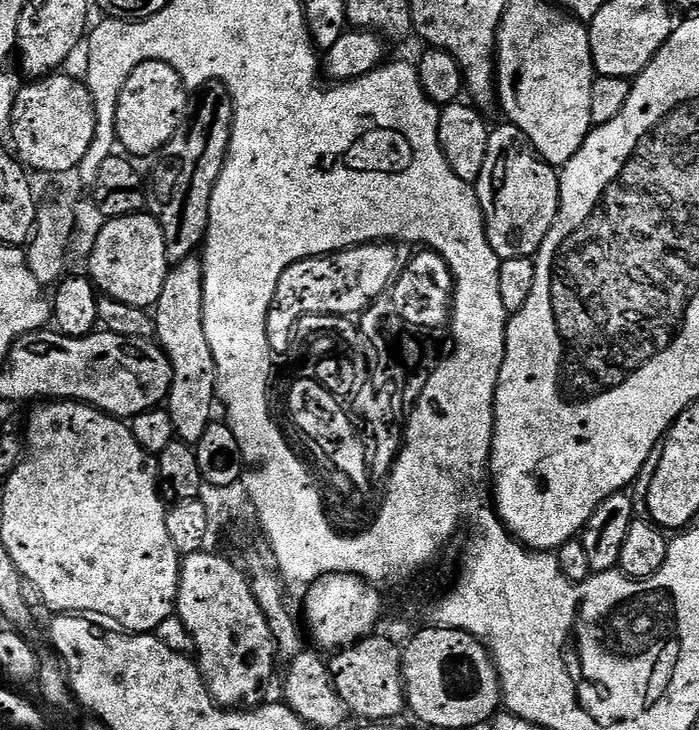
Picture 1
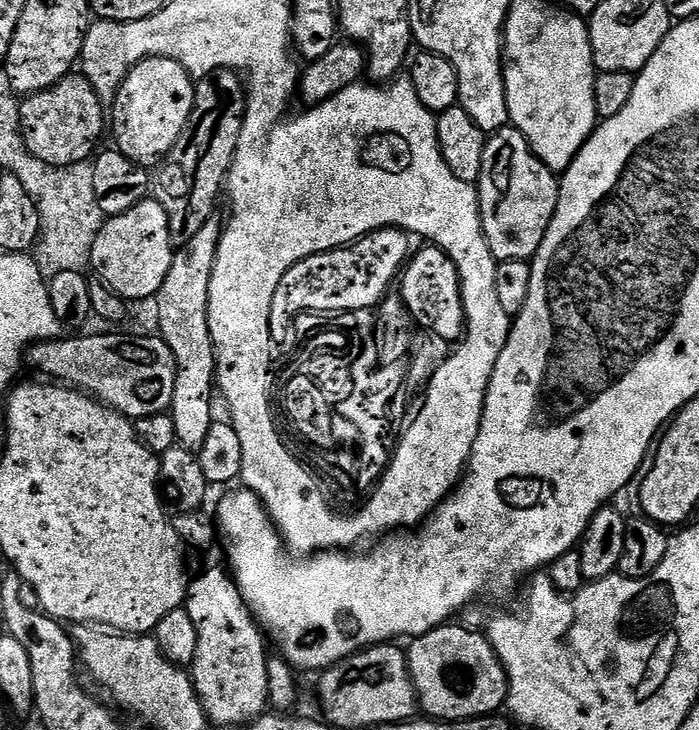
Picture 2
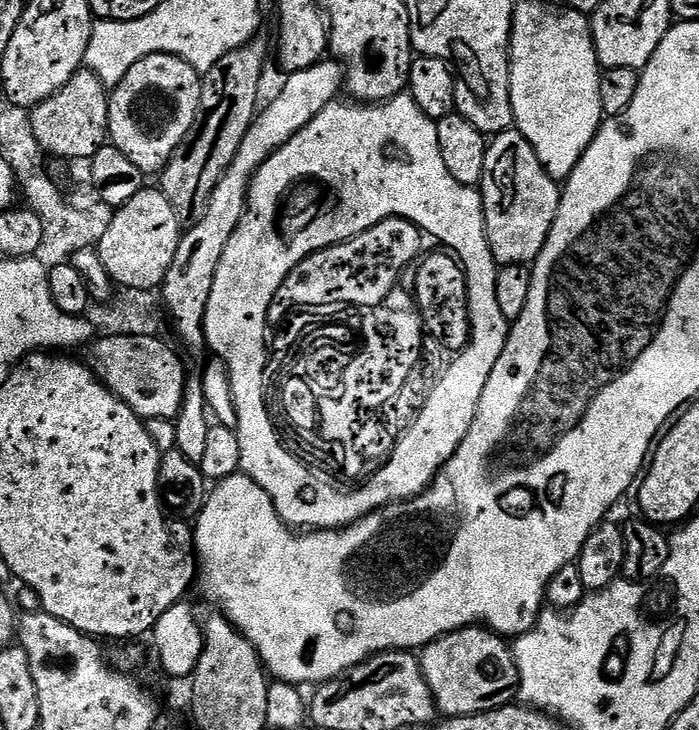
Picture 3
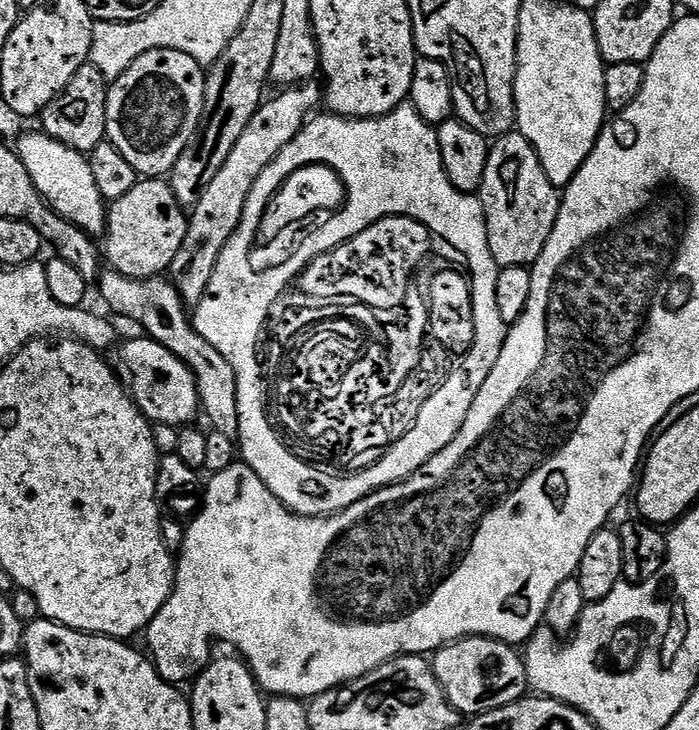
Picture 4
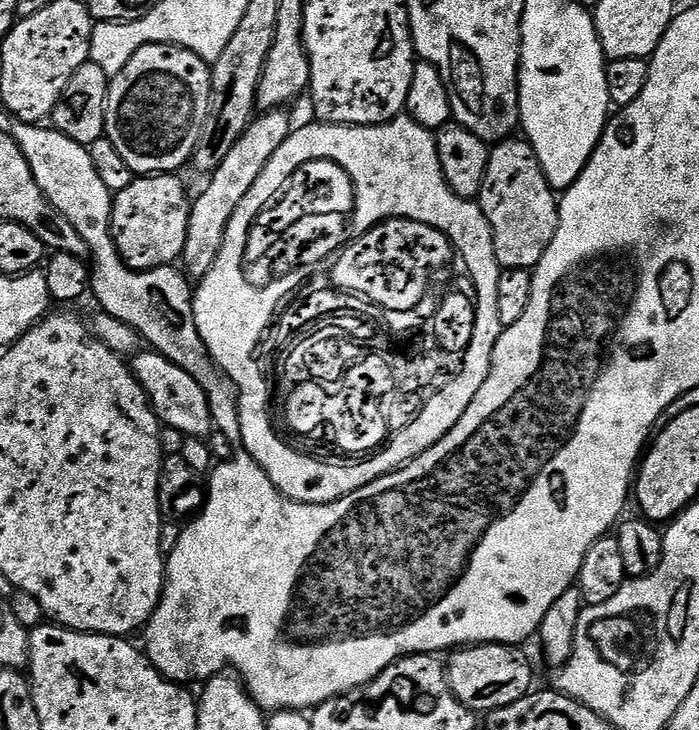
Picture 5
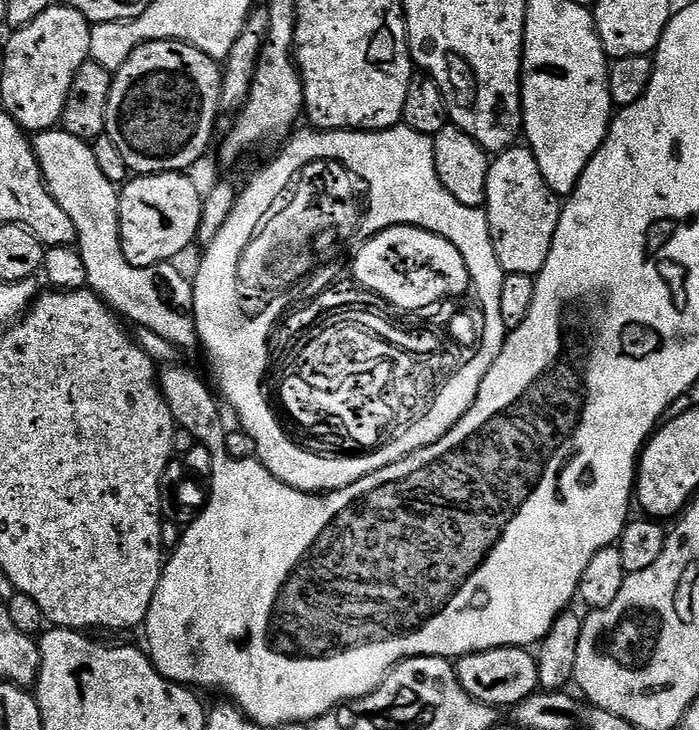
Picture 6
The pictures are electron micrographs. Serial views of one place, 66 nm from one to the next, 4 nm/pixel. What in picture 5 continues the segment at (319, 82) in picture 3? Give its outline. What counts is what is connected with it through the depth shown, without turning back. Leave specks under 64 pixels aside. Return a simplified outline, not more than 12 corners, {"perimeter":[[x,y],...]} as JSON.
{"perimeter":[[261,111],[191,201],[182,268],[198,282],[294,123]]}

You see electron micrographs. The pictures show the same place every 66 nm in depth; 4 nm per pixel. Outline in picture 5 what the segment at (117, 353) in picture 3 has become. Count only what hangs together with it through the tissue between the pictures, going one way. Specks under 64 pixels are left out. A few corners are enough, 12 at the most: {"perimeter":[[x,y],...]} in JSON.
{"perimeter":[[155,350],[130,367],[156,417],[185,438],[213,431],[207,394]]}

